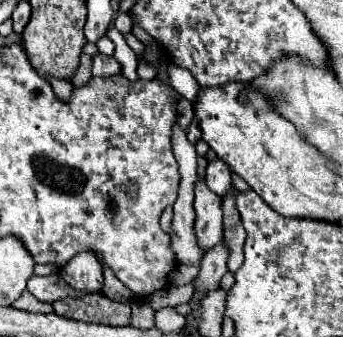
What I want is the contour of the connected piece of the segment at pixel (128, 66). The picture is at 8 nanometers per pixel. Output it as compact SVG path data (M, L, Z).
M109 25L109 29L107 29L105 35L115 43L115 59L123 65L123 75L125 75L129 81L137 81L137 79L139 79L137 74L139 61L137 61L135 51L125 43L123 35L121 35L113 25Z

